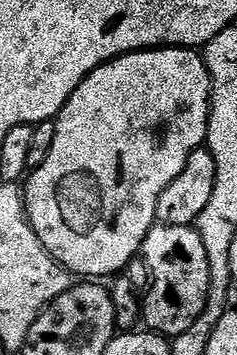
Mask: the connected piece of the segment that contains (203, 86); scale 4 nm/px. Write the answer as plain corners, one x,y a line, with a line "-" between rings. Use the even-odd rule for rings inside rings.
163,47
161,49
144,49
141,53
126,53
123,57
117,57
115,61
104,63
100,67
96,67
96,71
92,71
80,83
80,87
76,87
76,91
68,99
66,106
58,112
56,118
56,139
52,139
52,151
48,151
48,159
44,159
44,167
33,170
25,178
24,192
26,194
26,218
30,221
30,226
36,231
36,235
40,239
40,243
44,243
46,250
58,260
58,264
63,265
71,275
78,279
107,279
113,278
115,275
121,274
122,269
135,256
141,254
142,244
145,243
146,237
156,224
156,207
160,203
160,195
168,187
168,183
172,183
172,179
176,179
176,175
180,175
180,171
184,171
184,163
188,163
188,155
192,155
192,151
203,148
206,145
206,132
210,126
210,72
206,69
206,62
195,50
184,49
181,47

